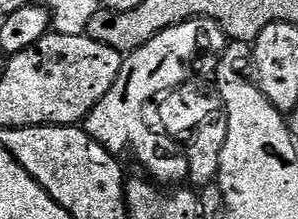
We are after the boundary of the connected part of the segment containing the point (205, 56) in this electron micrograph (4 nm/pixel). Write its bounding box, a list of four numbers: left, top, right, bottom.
[84,19,227,185]

